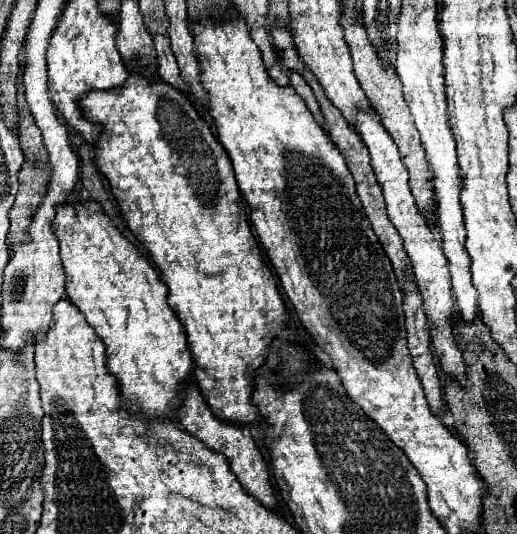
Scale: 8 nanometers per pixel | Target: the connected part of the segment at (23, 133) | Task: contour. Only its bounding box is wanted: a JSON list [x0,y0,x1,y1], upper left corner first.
[8,95,48,243]

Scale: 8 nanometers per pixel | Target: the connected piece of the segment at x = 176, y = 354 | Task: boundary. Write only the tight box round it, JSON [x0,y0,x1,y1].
[52,199,194,419]

